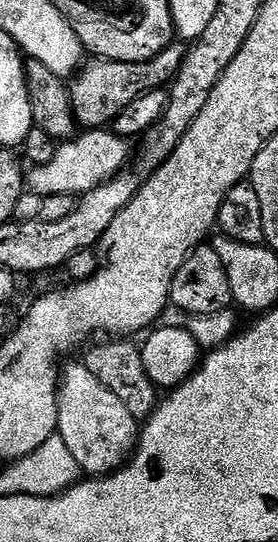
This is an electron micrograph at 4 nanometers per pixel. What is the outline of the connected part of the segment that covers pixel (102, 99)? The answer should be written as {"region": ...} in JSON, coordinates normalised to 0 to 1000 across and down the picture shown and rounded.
{"region":[[[629,76],[579,100],[547,111],[522,111],[500,118],[450,118],[432,113],[378,113],[335,109],[309,114],[259,144],[255,201],[266,205],[273,229],[299,238],[356,238],[396,232],[421,212],[536,166],[597,162],[626,149],[651,116],[673,101],[676,81]]]}

